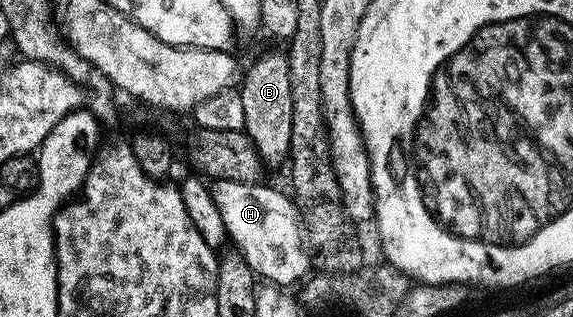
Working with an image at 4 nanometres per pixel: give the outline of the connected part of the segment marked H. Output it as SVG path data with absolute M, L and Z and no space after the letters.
M227 179L213 180L216 209L220 209L220 217L224 217L229 242L242 252L244 261L248 261L255 276L267 284L290 289L293 283L301 284L312 271L312 259L304 242L302 216L285 190L277 191L264 184L262 181L241 183Z

